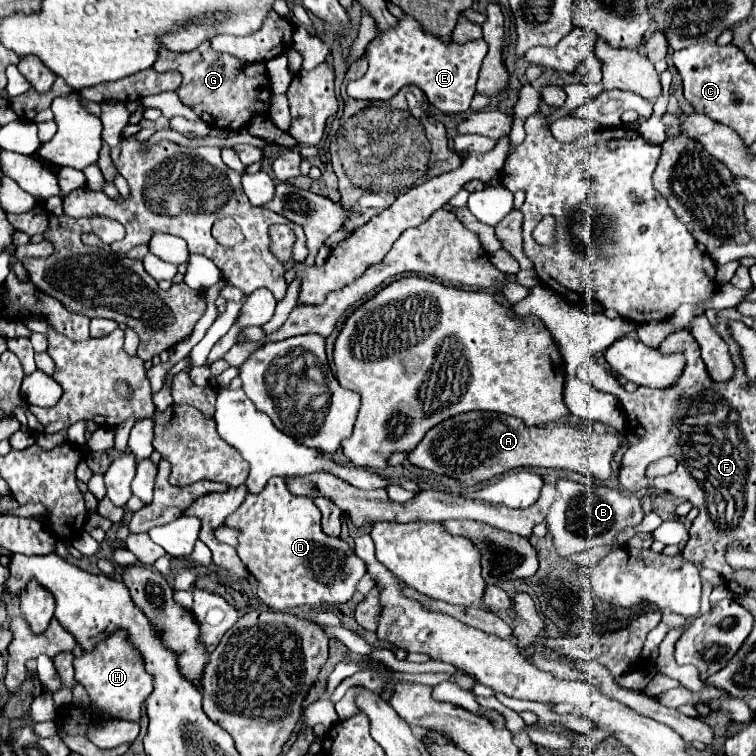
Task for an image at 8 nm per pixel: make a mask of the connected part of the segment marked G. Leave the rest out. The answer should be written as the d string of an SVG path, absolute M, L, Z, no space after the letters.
M206 41L188 53L176 53L170 49L160 51L154 63L154 69L180 71L184 77L182 85L176 89L176 95L180 97L180 101L188 105L210 127L224 129L224 131L238 131L246 127L254 115L268 113L272 105L272 91L270 91L268 75L260 73L260 75L248 77L244 73L246 65L248 63L244 63L242 59L234 55L214 51L210 47L210 41Z

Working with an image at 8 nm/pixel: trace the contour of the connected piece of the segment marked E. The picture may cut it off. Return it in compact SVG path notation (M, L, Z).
M402 15L398 23L376 37L366 47L368 73L348 85L348 95L354 99L392 99L404 85L420 87L428 101L442 113L462 113L470 109L470 101L476 95L476 81L482 61L488 53L484 39L466 43L442 41L434 33L426 33L412 15Z

